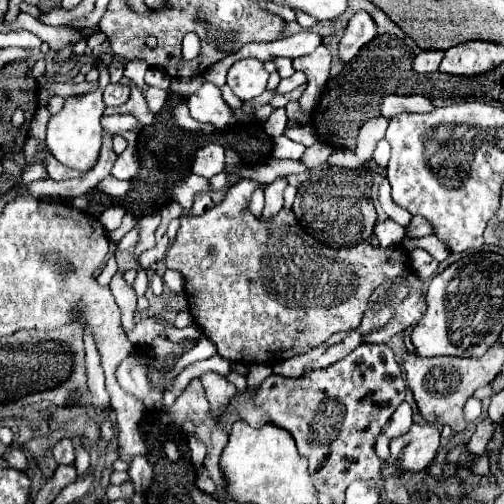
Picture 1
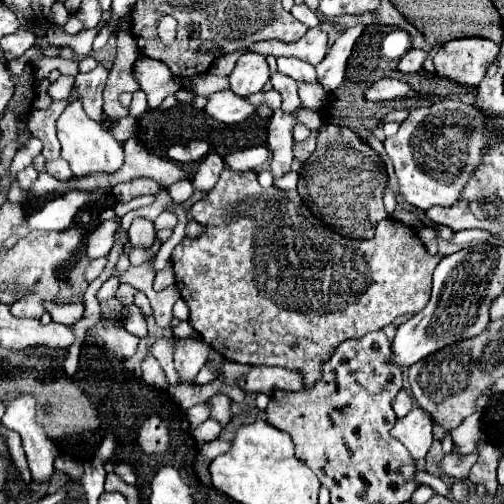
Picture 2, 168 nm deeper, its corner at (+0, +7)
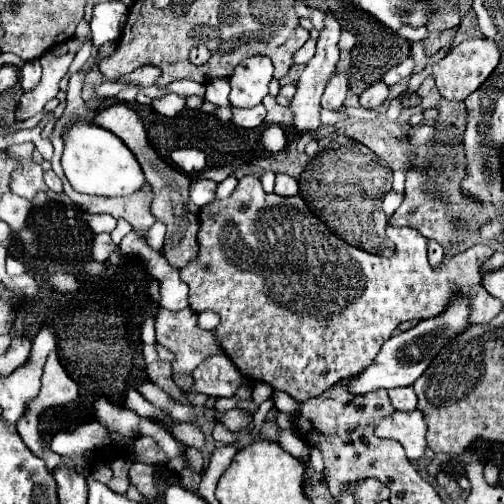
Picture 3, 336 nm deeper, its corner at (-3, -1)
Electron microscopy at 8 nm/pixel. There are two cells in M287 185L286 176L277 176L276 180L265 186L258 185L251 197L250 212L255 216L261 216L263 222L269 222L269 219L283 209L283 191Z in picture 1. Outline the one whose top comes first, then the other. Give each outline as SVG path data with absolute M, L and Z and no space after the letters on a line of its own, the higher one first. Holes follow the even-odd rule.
M277 176L276 180L272 180L270 184L263 186L265 194L265 205L261 213L263 222L269 222L269 219L283 209L283 191L286 190L287 185L286 176Z
M257 186L251 197L249 209L255 216L261 216L263 207L265 205L265 194L263 186Z

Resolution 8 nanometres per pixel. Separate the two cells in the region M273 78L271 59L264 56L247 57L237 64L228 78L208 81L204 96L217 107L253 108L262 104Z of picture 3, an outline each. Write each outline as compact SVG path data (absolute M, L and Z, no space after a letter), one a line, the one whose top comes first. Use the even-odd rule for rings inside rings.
M254 56L241 60L228 77L231 87L228 100L232 107L253 108L262 104L273 78L274 67L271 59Z
M216 78L216 80L208 81L204 96L206 100L212 102L214 105L216 104L217 107L232 107L228 100L230 90L231 87L228 78Z

